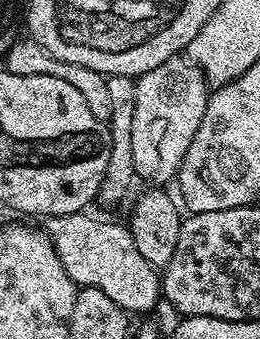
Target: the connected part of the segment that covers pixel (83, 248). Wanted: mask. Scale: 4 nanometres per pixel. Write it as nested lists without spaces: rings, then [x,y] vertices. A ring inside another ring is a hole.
[[[86,212],[56,214],[45,219],[44,229],[54,241],[64,268],[80,288],[100,288],[131,315],[148,313],[164,294],[159,271],[144,260],[136,240],[125,225],[113,226],[110,222],[101,222],[88,215]]]

